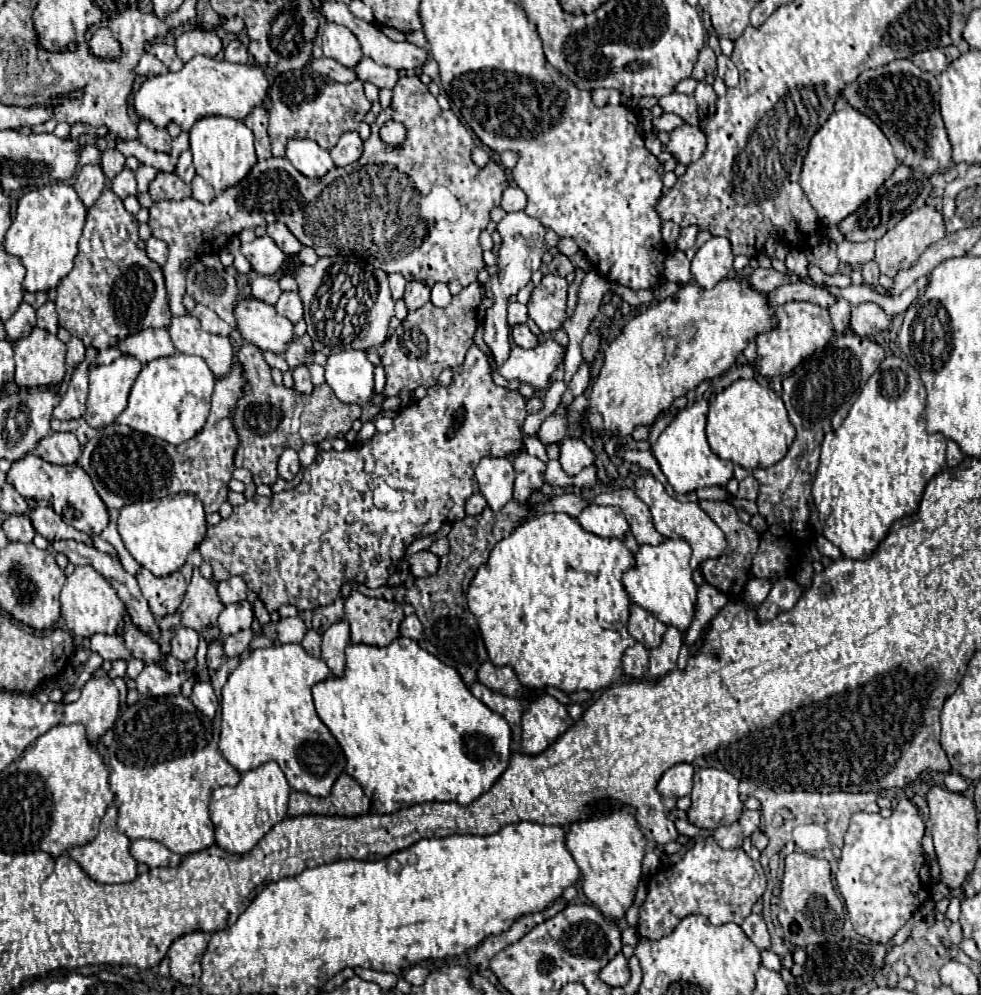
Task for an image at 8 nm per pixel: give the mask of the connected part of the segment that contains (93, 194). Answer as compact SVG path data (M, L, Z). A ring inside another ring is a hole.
M85 165L79 171L79 175L75 177L73 189L77 191L77 195L83 201L83 205L89 209L99 199L105 183L107 183L107 177L105 177L105 173L101 171L99 165Z

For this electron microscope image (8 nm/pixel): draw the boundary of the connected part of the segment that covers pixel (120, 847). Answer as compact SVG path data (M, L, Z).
M109 805L107 813L101 819L99 835L87 843L85 847L69 849L69 855L81 865L81 869L95 881L95 883L129 883L137 877L137 861L131 855L131 841L117 831L117 807Z

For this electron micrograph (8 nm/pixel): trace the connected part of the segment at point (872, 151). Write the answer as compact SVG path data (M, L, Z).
M847 105L845 109L835 111L811 137L799 183L819 219L823 223L827 221L829 227L835 227L863 201L877 193L877 189L893 175L897 165L899 161L895 159L893 147L883 131L869 117Z

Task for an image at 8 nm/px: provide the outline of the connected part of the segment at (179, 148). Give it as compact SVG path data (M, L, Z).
M181 133L179 137L175 137L175 139L173 139L171 155L173 155L173 157L179 157L185 149L189 149L189 135L187 135L187 133Z

